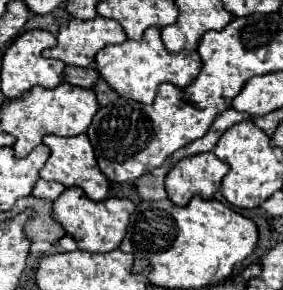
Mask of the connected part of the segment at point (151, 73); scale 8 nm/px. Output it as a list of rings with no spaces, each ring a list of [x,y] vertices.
[[[148,28],[142,40],[138,42],[126,40],[122,44],[104,46],[94,58],[94,68],[100,74],[100,78],[104,78],[114,92],[118,92],[118,96],[142,104],[152,104],[156,96],[156,88],[162,82],[170,82],[178,88],[186,88],[200,72],[200,56],[196,56],[196,50],[170,54],[162,44],[160,30]]]

